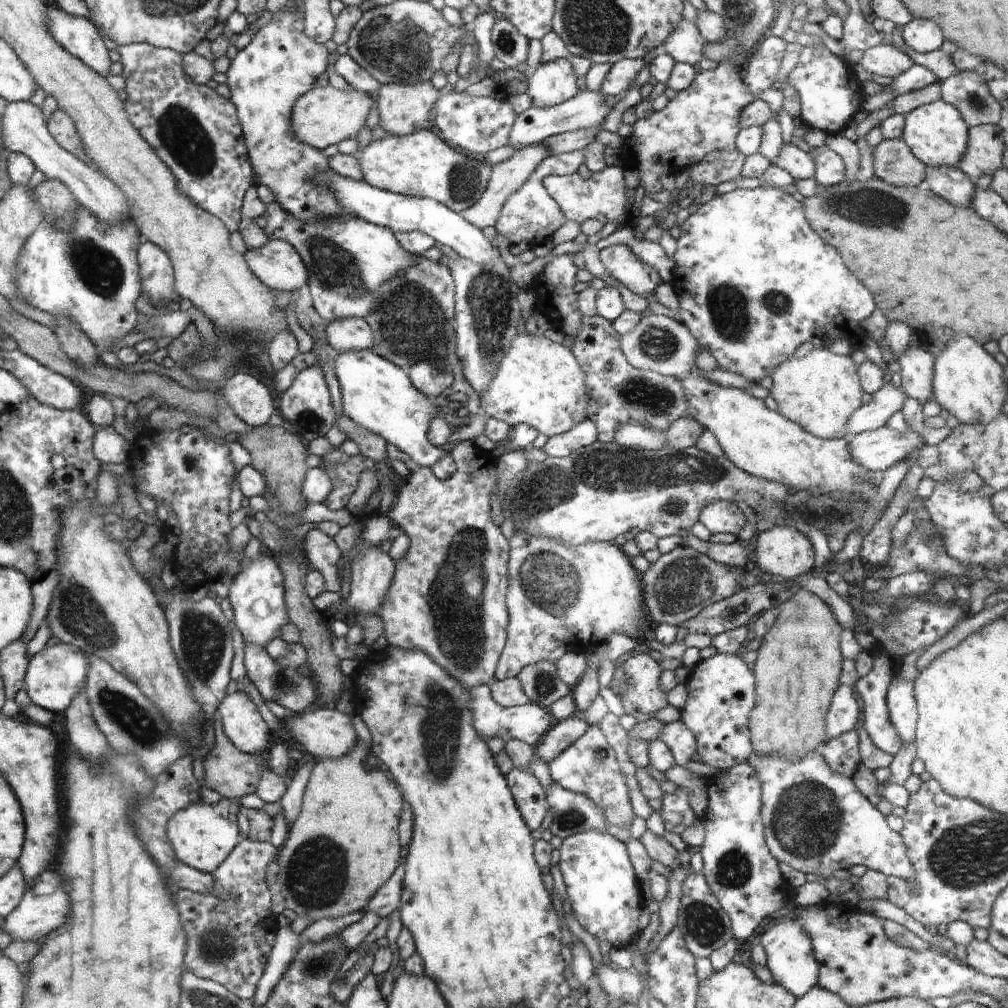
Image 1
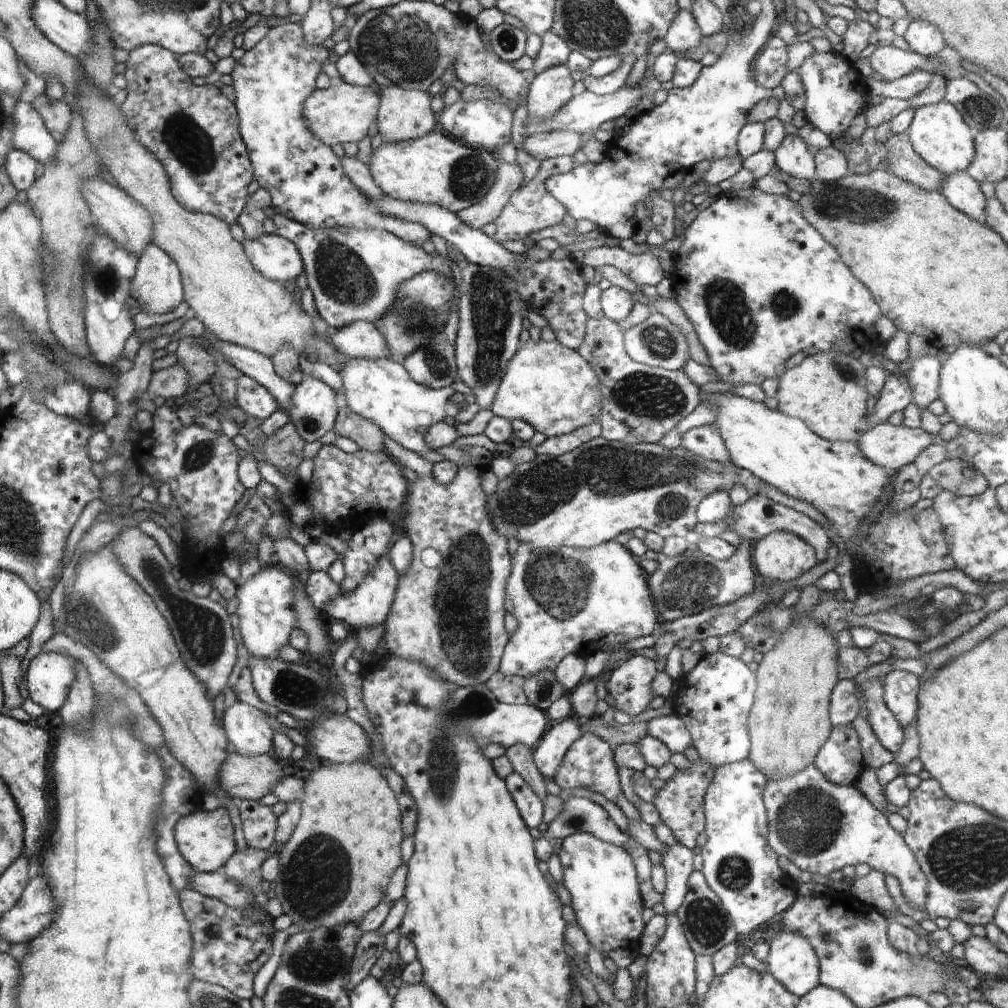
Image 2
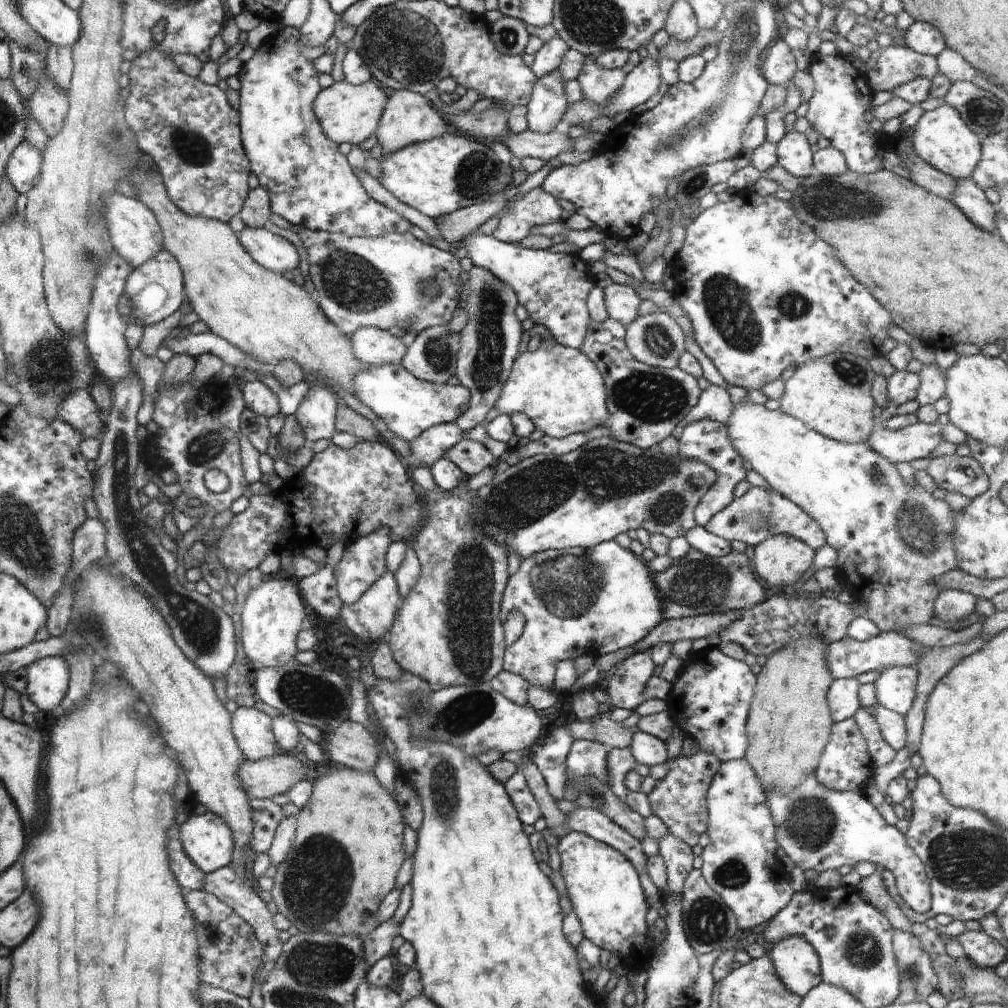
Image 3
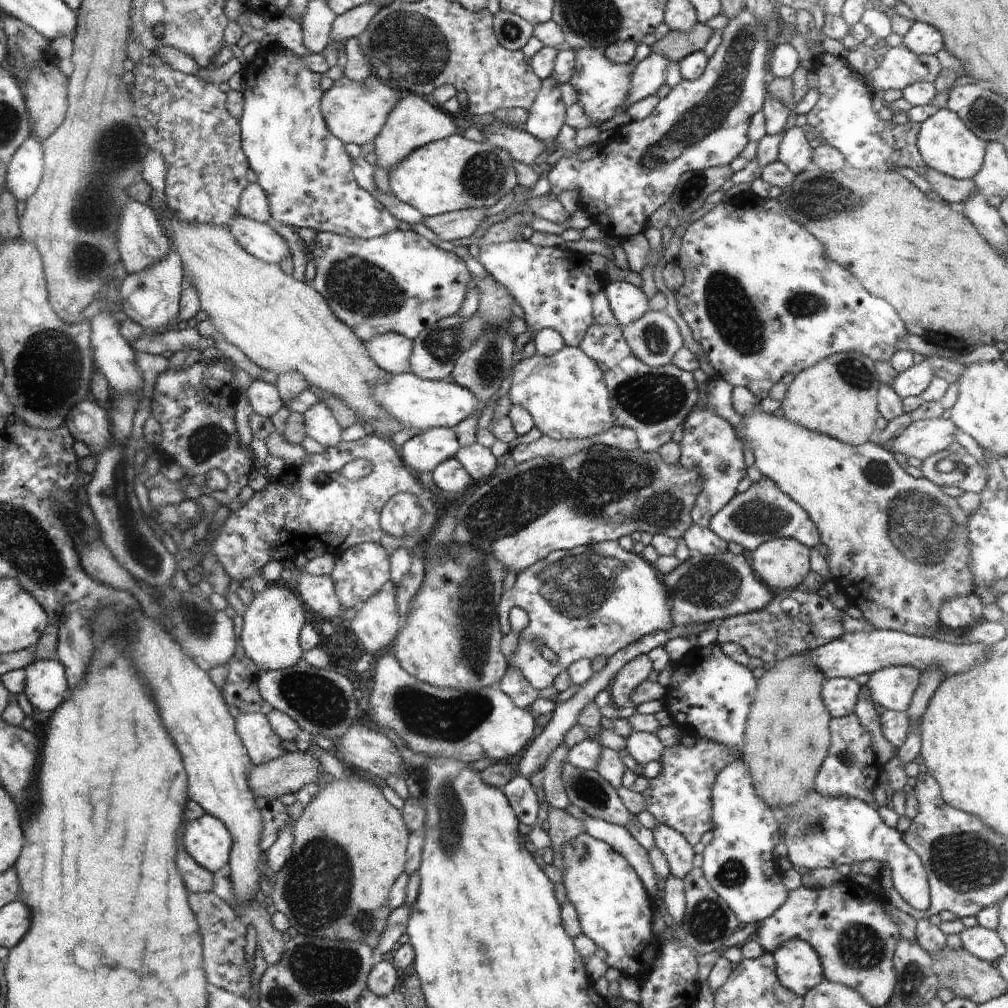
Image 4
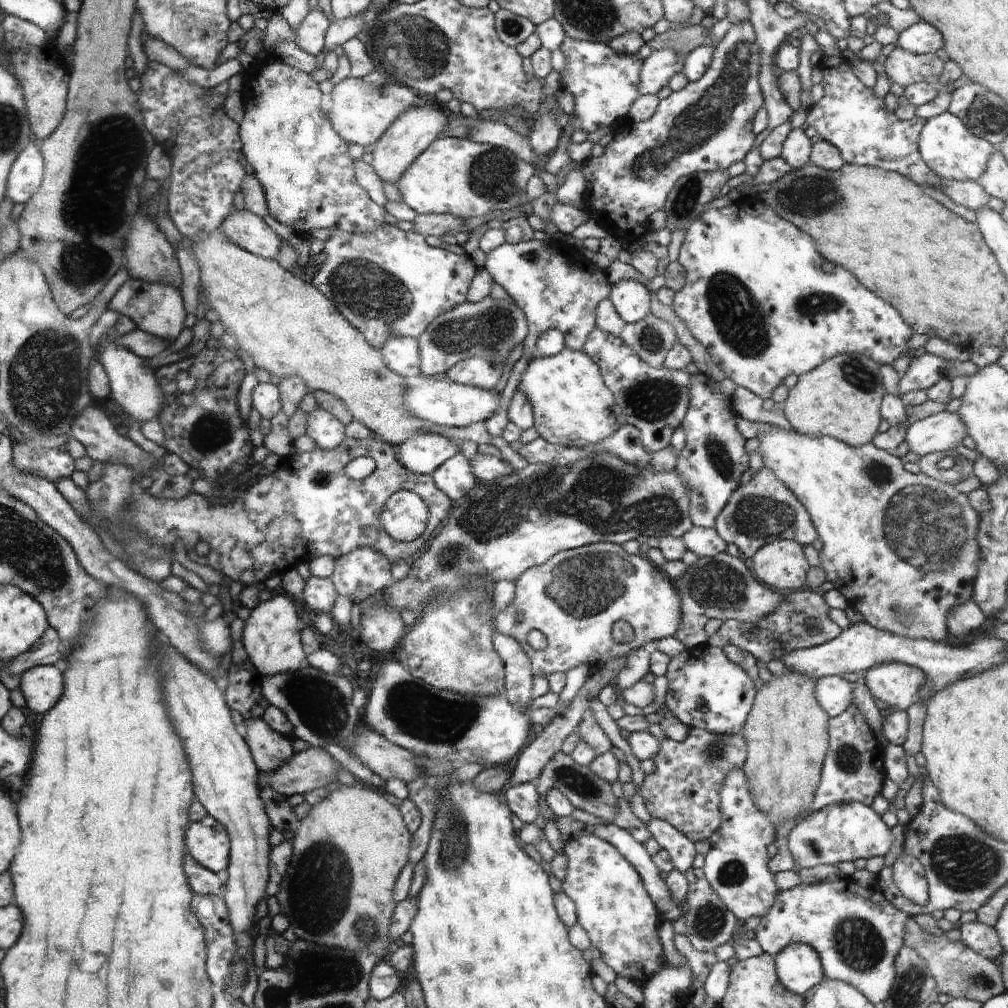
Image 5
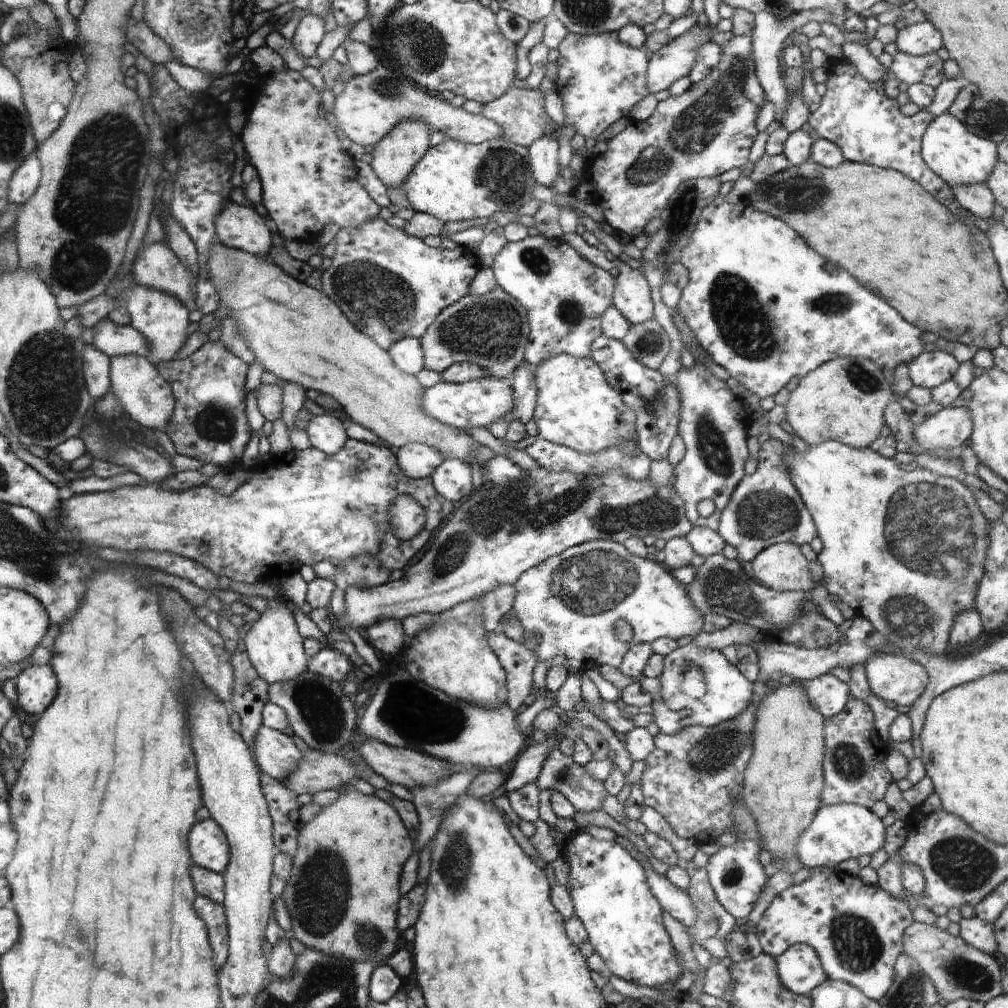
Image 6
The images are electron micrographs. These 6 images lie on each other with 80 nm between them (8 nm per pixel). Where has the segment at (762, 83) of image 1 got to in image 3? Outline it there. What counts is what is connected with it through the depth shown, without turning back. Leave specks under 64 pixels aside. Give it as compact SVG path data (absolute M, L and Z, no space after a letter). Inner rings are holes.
M778 39L764 53L762 76L768 84L785 85L797 72L797 64L791 48L783 39Z

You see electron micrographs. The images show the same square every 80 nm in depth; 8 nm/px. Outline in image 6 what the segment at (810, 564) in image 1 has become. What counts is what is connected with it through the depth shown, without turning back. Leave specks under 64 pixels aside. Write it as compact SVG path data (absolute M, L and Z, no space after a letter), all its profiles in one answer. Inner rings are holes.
M774 543L766 547L756 555L750 566L756 581L777 591L802 591L809 594L818 585L812 580L809 561L802 555L800 546L794 543Z

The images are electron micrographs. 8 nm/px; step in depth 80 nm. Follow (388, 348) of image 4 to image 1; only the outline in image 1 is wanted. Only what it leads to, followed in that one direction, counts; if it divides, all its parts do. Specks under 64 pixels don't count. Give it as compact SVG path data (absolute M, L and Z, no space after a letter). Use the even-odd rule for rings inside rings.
M360 317L336 319L324 325L323 335L326 343L339 353L371 350L373 334L368 323Z

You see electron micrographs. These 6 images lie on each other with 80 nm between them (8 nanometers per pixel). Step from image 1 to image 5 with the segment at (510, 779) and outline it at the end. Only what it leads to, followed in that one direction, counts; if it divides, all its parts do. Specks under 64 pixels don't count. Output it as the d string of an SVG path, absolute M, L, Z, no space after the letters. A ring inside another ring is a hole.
M508 784L503 793L508 802L507 807L516 814L524 824L540 822L540 800L536 784Z

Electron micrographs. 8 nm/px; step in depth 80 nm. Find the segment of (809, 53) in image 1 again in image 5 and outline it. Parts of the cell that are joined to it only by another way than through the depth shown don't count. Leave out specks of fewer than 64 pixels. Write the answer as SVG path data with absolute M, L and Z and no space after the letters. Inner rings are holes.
M824 56L820 64L822 64L821 86L824 95L808 109L805 127L814 126L820 139L828 141L832 146L838 148L845 163L894 171L913 180L917 185L928 184L940 192L940 177L927 167L918 148L919 134L927 120L916 116L911 120L901 120L896 117L895 112L886 111L884 98L877 98L873 87L867 87L853 73L850 63L844 58Z

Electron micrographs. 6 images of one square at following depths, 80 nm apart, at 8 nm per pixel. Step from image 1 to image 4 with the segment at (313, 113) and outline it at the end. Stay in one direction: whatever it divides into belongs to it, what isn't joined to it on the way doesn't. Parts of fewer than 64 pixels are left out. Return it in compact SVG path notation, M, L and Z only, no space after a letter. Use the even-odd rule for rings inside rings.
M374 74L362 82L350 81L343 75L334 81L334 86L321 99L321 113L334 137L361 147L377 139L378 132L385 127L386 118L398 104L401 95L403 92L390 88Z

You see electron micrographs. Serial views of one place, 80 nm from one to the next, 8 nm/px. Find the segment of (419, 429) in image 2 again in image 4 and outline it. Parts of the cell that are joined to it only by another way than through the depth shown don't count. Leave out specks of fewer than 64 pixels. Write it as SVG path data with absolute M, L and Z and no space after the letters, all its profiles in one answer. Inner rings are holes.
M411 372L388 374L390 378L384 384L372 388L372 396L382 408L402 424L403 429L430 429L431 427L456 427L464 418L478 412L476 396L466 388L454 382L422 379ZM479 443L460 446L456 458L464 466L464 470L470 474L470 478L478 483L486 482L500 469L491 450Z

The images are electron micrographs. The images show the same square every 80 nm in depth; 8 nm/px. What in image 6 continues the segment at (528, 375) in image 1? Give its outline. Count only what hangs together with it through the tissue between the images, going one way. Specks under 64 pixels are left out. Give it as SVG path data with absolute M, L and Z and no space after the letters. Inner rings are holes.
M562 353L534 368L537 386L537 403L533 420L538 427L538 435L557 445L564 445L586 455L596 454L610 447L621 447L627 455L639 454L639 447L632 441L637 436L635 414L622 402L621 396L606 380L602 369L590 358L576 358Z

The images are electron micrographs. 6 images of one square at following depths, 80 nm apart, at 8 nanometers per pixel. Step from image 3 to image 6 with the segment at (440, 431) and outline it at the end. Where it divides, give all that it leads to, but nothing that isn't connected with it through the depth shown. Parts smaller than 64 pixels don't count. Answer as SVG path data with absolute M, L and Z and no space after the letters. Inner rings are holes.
M410 441L395 451L402 472L413 479L430 477L433 470L444 460L437 447L424 443Z

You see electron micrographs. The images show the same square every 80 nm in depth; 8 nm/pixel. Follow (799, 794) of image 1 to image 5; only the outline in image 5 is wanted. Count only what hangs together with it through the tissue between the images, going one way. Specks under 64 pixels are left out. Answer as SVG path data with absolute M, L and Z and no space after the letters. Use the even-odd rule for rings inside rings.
M850 801L848 803L831 804L829 807L813 811L790 830L787 837L788 848L796 865L800 868L813 867L817 864L840 864L858 858L884 856L894 838L892 832L874 812L872 807ZM903 851L893 864L893 879L900 892L914 904L925 905L929 899L929 886L920 861Z

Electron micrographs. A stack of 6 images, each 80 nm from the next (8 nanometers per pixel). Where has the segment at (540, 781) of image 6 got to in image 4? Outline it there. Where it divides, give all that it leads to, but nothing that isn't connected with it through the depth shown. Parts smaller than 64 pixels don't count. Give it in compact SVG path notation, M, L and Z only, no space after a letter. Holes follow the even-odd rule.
M566 761L562 766L562 784L570 803L589 816L623 827L637 818L620 800L617 790L595 771L578 770Z

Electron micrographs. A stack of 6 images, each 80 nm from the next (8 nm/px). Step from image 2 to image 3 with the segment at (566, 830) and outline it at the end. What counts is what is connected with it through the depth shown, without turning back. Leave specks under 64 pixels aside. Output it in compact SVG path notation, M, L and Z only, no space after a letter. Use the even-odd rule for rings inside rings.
M576 806L574 811L566 814L566 818L568 818L566 820L568 830L588 834L594 840L604 842L622 852L636 868L637 874L642 874L646 870L647 857L642 851L640 840L630 836L602 812L594 808Z

